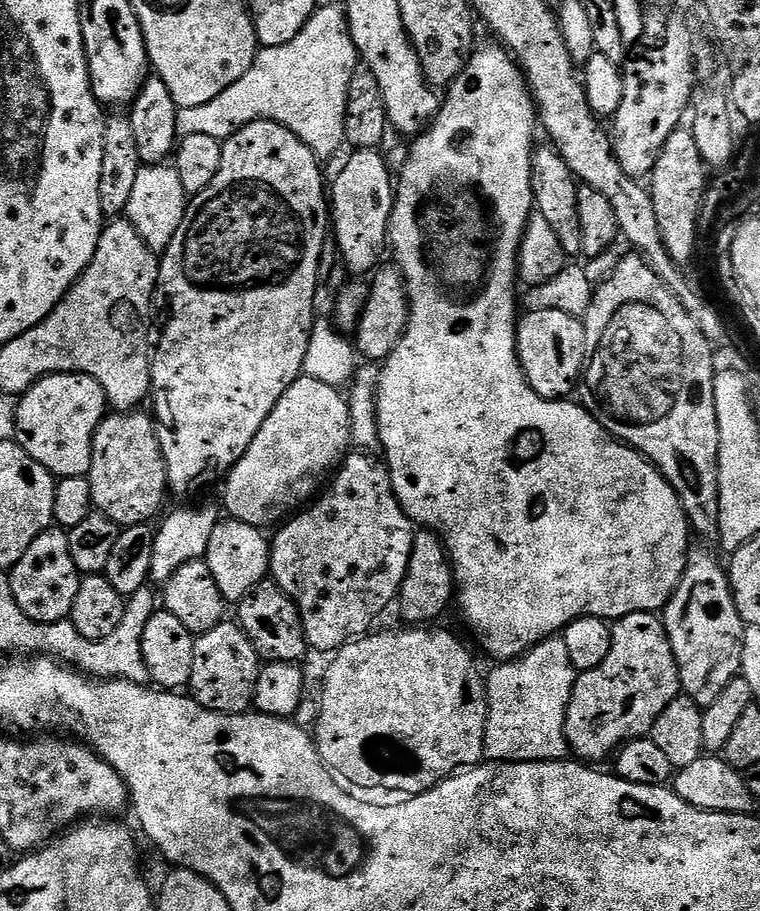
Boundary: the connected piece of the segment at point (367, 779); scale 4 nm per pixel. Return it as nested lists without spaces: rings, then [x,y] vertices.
[[[403,626],[397,632],[373,631],[371,634],[351,640],[331,657],[324,672],[324,682],[319,689],[318,715],[314,725],[316,750],[333,773],[341,774],[356,784],[365,784],[368,788],[385,788],[388,792],[403,794],[423,794],[437,787],[441,781],[456,775],[457,772],[471,768],[485,759],[484,743],[488,725],[488,685],[485,673],[480,673],[472,652],[452,632],[440,626]]]

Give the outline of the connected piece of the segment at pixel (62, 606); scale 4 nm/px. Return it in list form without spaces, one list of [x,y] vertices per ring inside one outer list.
[[[59,526],[47,528],[22,554],[22,558],[10,570],[12,593],[18,606],[35,624],[53,624],[71,617],[74,610],[74,598],[78,590],[82,573],[74,562],[70,552],[68,532]]]

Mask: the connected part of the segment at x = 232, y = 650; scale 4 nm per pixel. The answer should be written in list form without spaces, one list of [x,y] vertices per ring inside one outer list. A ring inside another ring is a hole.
[[[225,622],[196,636],[194,670],[188,688],[192,699],[215,712],[246,712],[256,699],[262,656],[239,623]]]

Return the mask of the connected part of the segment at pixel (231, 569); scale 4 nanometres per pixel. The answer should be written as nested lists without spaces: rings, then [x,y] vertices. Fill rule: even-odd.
[[[224,518],[219,521],[210,537],[206,559],[225,601],[239,602],[269,579],[272,550],[269,537],[264,537],[264,532],[263,527],[242,520]]]

